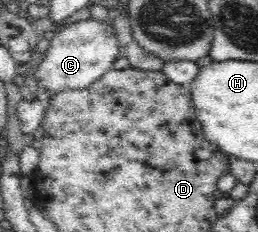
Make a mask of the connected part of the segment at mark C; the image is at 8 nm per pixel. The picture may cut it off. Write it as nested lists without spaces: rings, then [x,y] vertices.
[[[93,18],[62,27],[48,48],[34,69],[34,78],[38,89],[52,93],[87,88],[112,68],[112,62],[120,56],[114,28],[107,22],[98,22]]]

